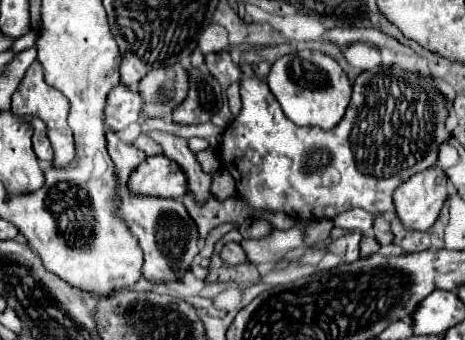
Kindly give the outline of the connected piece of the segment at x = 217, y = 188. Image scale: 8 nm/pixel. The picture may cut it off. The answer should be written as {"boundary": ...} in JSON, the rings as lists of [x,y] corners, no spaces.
{"boundary":[[[225,169],[215,173],[215,181],[211,183],[211,195],[217,197],[219,201],[235,195],[235,181],[233,181],[233,177]]]}

